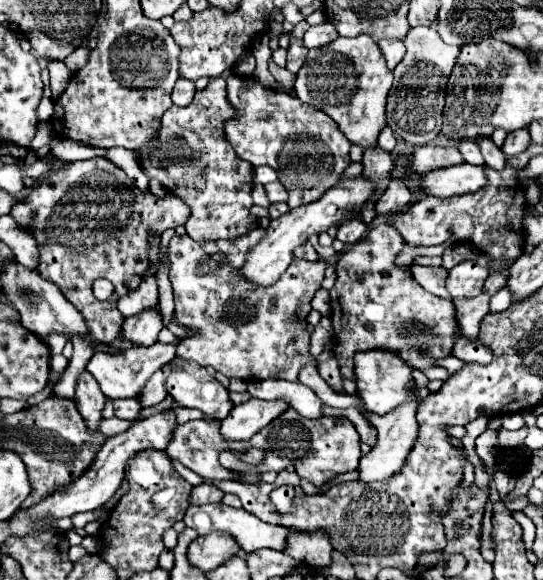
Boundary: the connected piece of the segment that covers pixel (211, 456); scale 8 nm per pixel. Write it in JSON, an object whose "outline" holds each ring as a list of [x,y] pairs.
{"outline":[[[192,420],[176,428],[174,438],[166,448],[166,454],[172,460],[182,462],[186,468],[196,472],[204,480],[236,480],[238,474],[222,468],[218,462],[218,454],[224,448],[228,446],[218,434],[218,424],[210,424],[206,420]]]}

